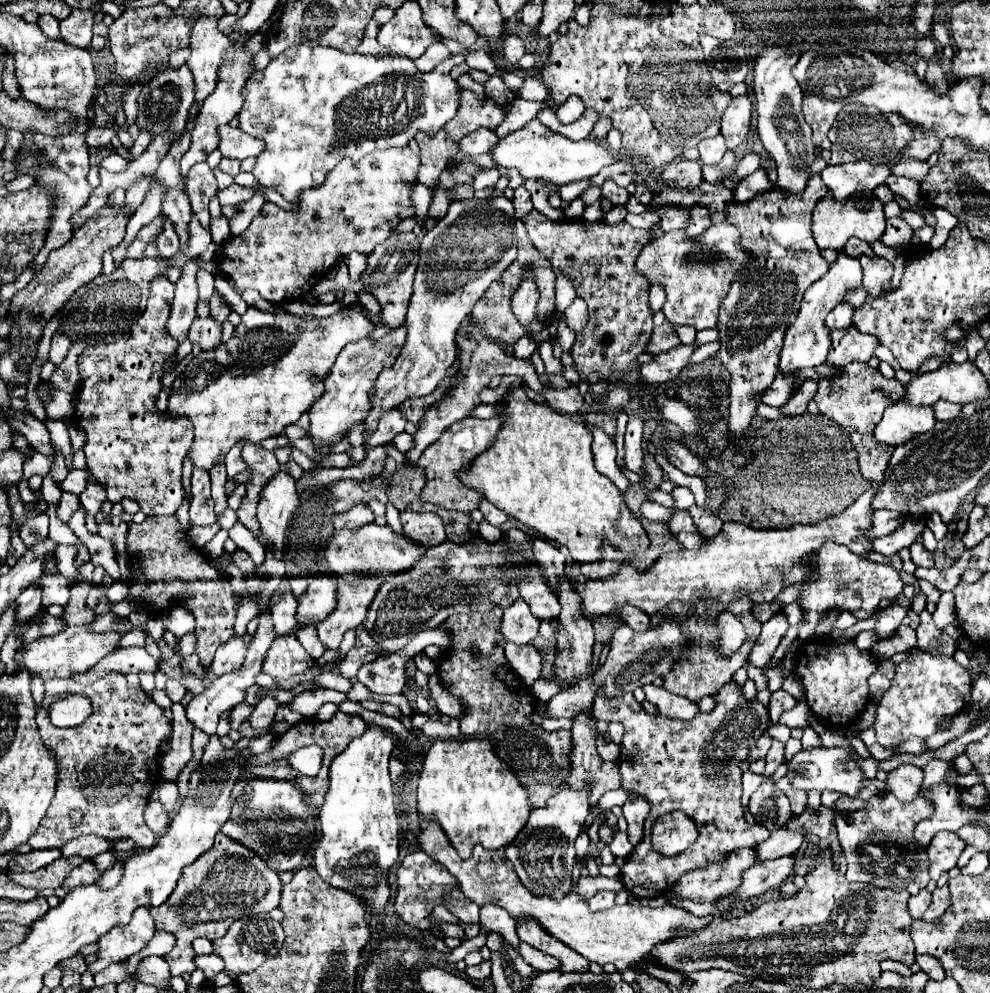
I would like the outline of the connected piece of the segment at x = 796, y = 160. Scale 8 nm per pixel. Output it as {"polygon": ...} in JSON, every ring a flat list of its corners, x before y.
{"polygon":[[765,48,755,60,755,78,753,90,757,98,757,120,759,120,759,138,771,158,777,162,777,188,783,194,801,194,807,188,811,176,811,164,815,160,815,146,811,142,811,128,801,112,801,88,791,74,793,66,799,60,795,48]]}

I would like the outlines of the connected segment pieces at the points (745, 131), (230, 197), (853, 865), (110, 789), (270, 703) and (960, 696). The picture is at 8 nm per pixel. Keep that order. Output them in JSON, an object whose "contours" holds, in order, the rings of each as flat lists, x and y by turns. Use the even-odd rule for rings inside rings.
{"contours":[[[737,96,731,100,729,108,723,114,723,124,721,132,727,140,727,148,735,150,745,138,749,136,751,130,751,100,749,96]],[[231,184,229,188,221,190,217,196,219,196,221,206,227,206,227,204,243,204,243,202,247,202,249,198,253,198,253,194,255,194,253,188,245,188,245,186]],[[882,792,867,801,866,807,857,814,862,816,854,814,841,814,835,818,839,842,847,858,847,880,897,892,907,890,911,894,923,890,929,882,929,858,923,854,923,848,915,844,913,828,920,820,933,814,933,806,925,798,899,802,893,794]],[[107,674,105,678,97,680,95,684,89,684,83,688,83,692,89,696,89,700,93,702,93,716,89,716,89,720,85,720,85,724,77,726,77,728,69,728,69,730,61,730,61,728,53,728,53,724,49,722,49,712,47,712,47,702,51,698,43,698,43,704,37,708,37,726,39,726,39,734,43,738,43,742,55,752,57,758,57,792,55,798,45,814,45,818,41,820,41,826,37,828,37,832,29,838,31,848,61,848,65,842,87,834,95,834,101,838,107,838,111,842,121,840,121,838,133,838,137,848,151,848,155,844,155,834,149,832,145,820,143,820,143,810,147,806,147,800,159,780,159,748,163,742,167,742,171,738,171,720,163,714,163,708,157,706,141,688,129,688,125,684,125,680,115,678,113,674],[71,810,91,810,91,820,83,820,81,824,75,824,69,816]],[[265,696,261,698,261,702,253,708,253,714,251,714,251,724,257,728,257,730,267,730,273,720,275,720,275,712,279,708,279,702,273,698,273,696]],[[913,650,913,656,897,664,891,688,883,694,877,708,877,722,873,726,877,742,881,746,893,748,909,736,919,736,921,740,937,732,937,726,945,718,953,718,971,702,971,678,967,668,957,664,951,656,929,654,923,650]]]}

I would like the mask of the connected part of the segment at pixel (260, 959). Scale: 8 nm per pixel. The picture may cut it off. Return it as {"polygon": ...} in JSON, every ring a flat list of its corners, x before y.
{"polygon":[[269,914,245,916,231,924,229,932,223,938,213,940,213,954,221,956,225,962,225,972,231,976,239,976,243,972,253,972,259,968,267,958,273,958,285,942,285,932,279,922,271,920]]}

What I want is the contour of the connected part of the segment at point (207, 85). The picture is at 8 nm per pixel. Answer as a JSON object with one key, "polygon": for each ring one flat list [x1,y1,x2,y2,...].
{"polygon":[[201,16,191,34,189,46,193,52,187,60,187,66,195,76,197,104,203,104,205,96,209,96,209,92,213,92,217,86,217,68,225,54,225,48,221,48,225,36,221,34,217,22,217,18]]}

